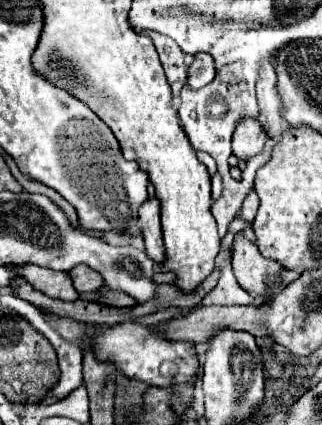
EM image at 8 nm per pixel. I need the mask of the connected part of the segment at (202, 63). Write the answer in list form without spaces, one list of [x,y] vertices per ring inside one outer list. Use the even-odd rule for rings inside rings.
[[[196,54],[196,60],[192,62],[192,66],[188,68],[188,86],[198,90],[206,84],[210,84],[216,76],[216,66],[214,66],[214,58],[210,54]]]

